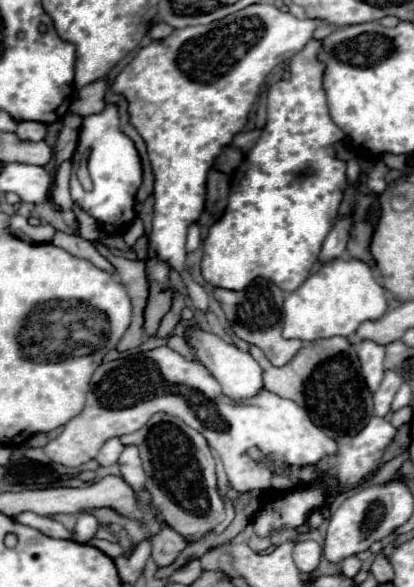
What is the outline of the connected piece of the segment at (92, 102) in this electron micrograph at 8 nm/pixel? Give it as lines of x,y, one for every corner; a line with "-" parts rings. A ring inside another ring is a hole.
97,80
93,84
83,86
77,92
75,100
71,102
69,114
81,116
81,118
87,118
87,116
93,116
93,114
101,114
103,108
105,108
105,102
103,102
105,88
107,88
107,82
105,80

